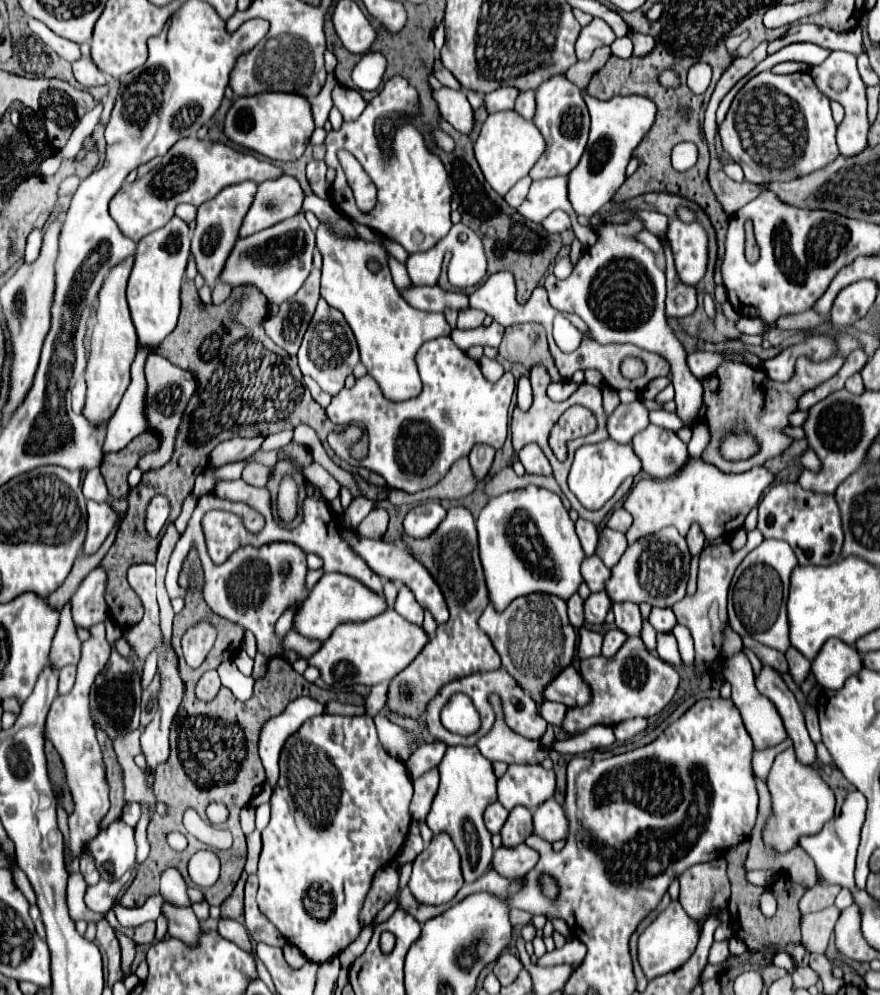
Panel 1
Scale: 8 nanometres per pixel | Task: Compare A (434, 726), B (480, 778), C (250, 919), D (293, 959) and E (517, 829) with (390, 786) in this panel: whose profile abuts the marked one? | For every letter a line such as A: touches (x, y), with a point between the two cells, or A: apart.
A: apart
B: apart
C: touches (270, 920)
D: touches (299, 949)
E: apart

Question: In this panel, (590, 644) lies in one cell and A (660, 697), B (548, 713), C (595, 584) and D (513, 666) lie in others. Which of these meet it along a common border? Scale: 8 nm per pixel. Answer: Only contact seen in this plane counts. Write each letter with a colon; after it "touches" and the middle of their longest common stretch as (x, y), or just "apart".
A: touches (591, 656)
B: apart
C: apart
D: touches (577, 641)

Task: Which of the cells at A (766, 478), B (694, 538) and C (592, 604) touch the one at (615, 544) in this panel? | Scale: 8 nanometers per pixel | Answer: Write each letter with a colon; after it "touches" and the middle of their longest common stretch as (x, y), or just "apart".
A: touches (626, 538)
B: apart
C: apart

